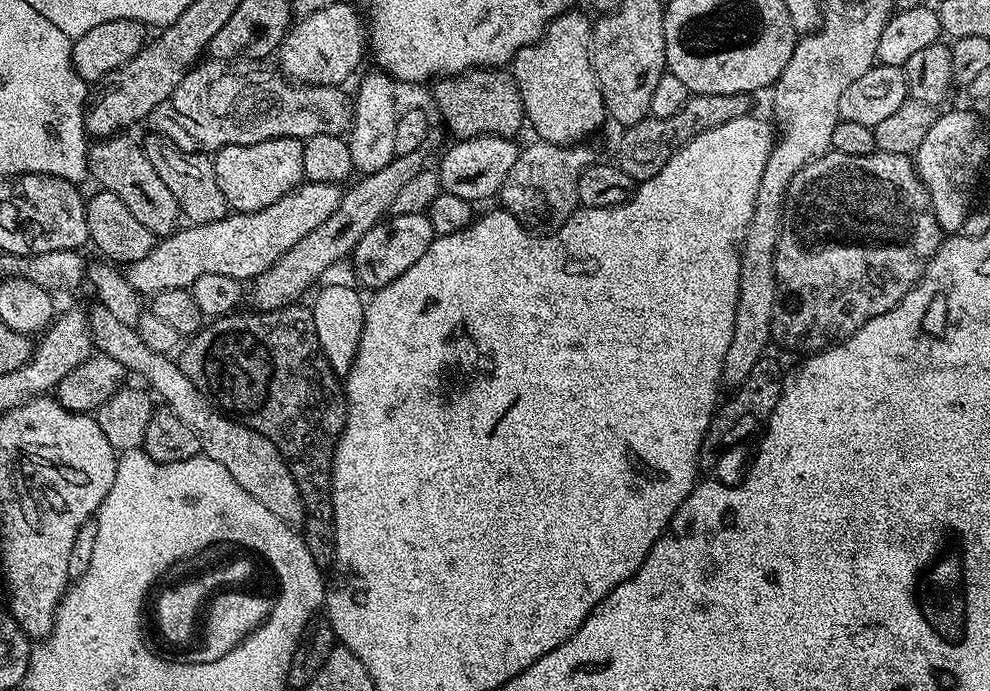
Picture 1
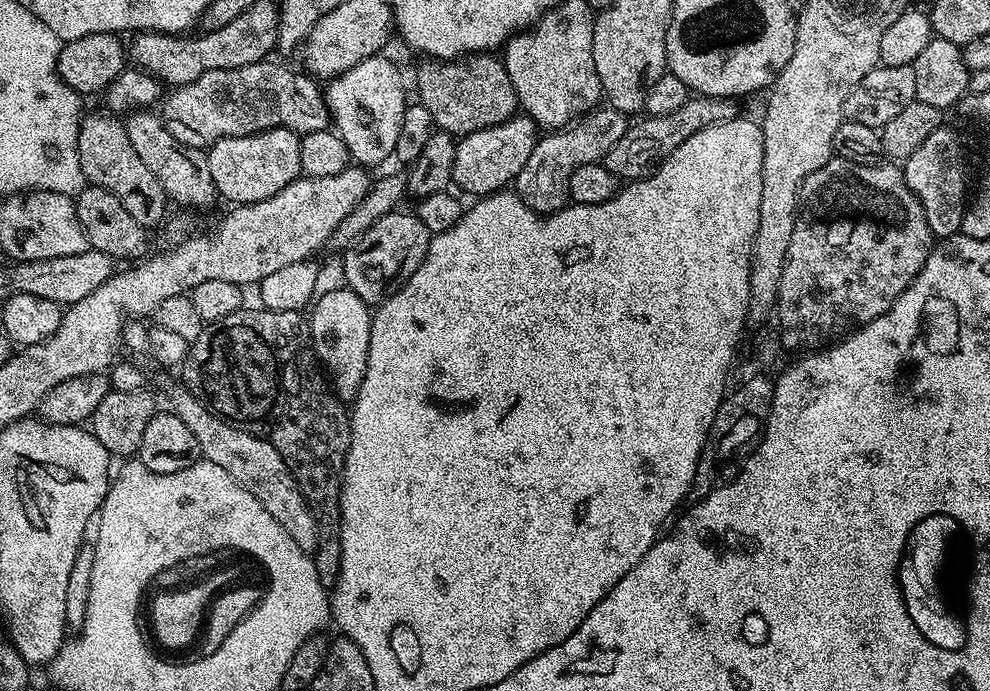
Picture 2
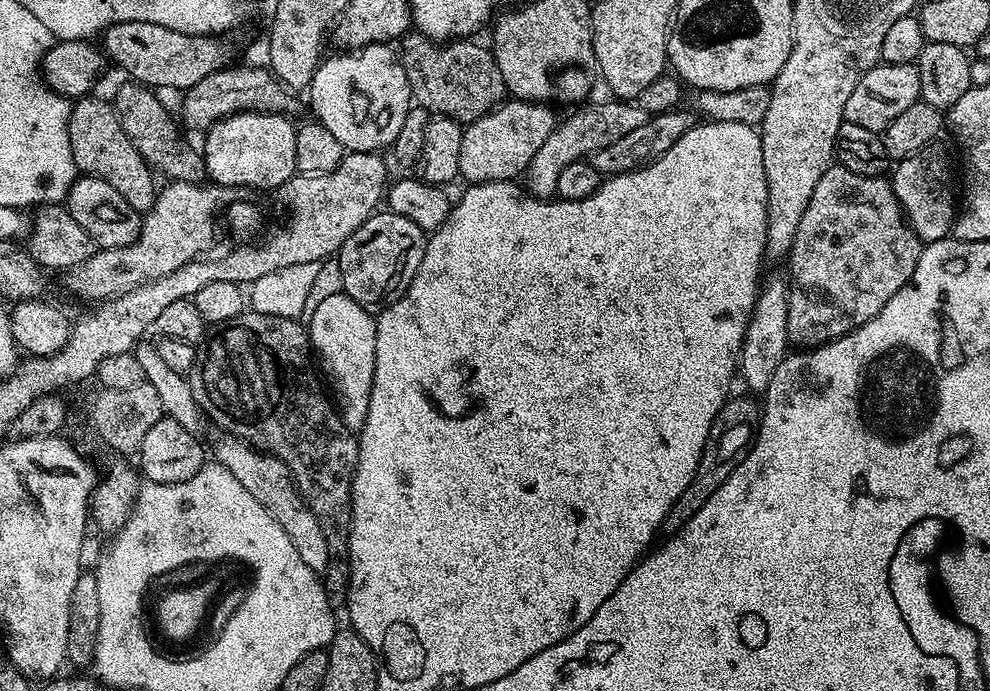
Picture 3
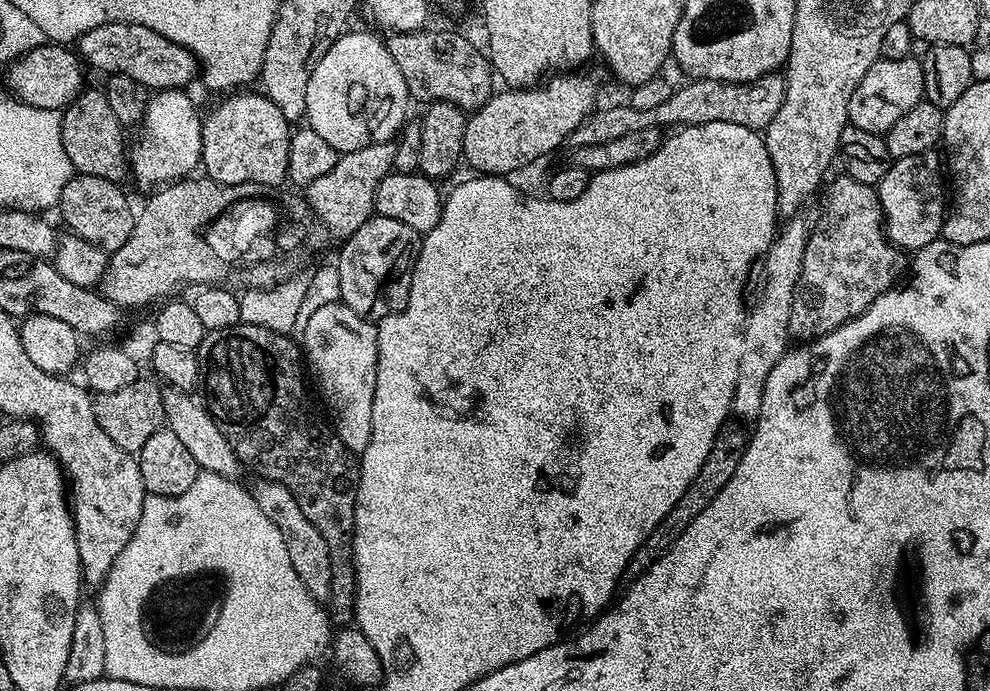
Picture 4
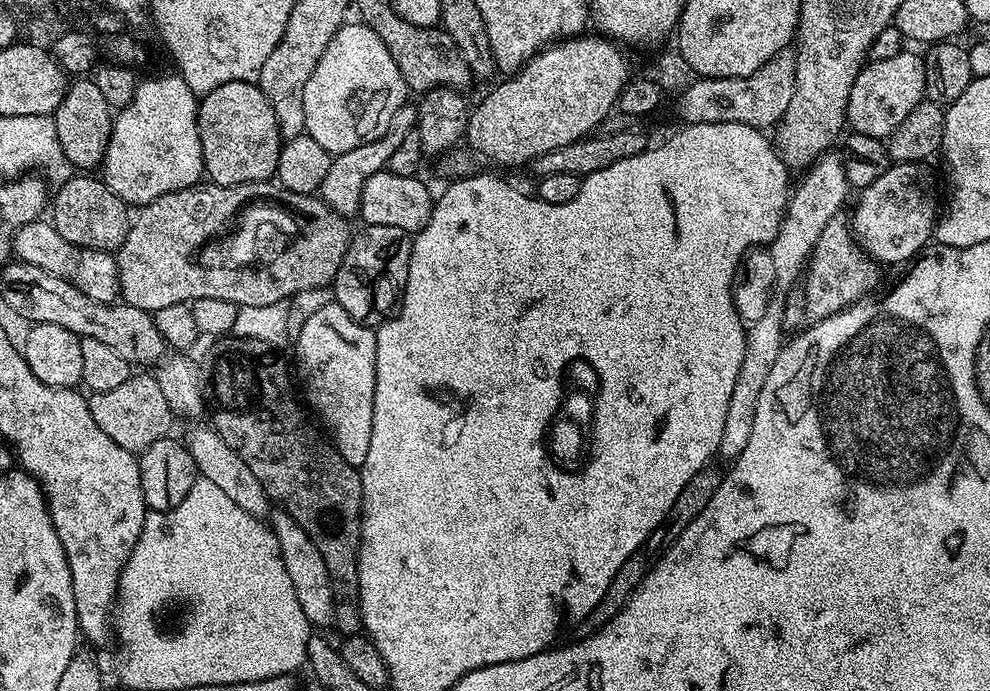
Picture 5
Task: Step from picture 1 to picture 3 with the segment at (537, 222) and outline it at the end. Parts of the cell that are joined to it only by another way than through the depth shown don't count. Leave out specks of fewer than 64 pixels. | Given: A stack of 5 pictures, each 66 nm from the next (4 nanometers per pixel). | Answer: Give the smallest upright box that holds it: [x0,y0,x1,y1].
[526,98,649,198]

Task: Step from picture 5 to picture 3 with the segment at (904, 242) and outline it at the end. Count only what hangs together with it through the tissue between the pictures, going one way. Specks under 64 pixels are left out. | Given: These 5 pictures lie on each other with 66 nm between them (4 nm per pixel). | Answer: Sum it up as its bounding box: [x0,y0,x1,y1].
[890,144,958,243]

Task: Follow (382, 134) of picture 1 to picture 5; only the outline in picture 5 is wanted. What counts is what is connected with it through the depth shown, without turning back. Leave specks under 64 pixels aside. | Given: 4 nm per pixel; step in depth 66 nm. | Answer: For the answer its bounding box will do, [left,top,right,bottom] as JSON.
[303,22,408,155]

